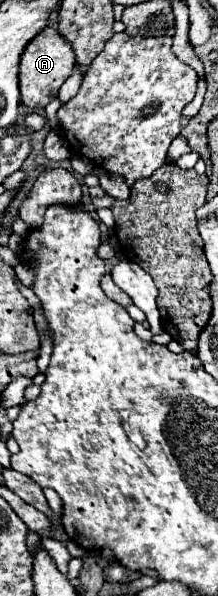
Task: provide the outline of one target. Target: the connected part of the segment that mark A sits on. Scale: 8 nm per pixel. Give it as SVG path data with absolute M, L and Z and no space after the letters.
M47 25L31 43L25 47L19 63L19 87L21 87L21 103L37 109L45 107L53 97L57 97L59 87L71 75L75 65L75 53L71 51L71 43L59 35L57 27Z

